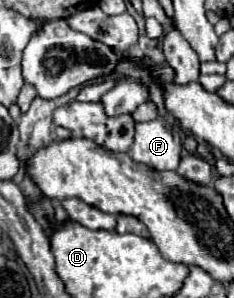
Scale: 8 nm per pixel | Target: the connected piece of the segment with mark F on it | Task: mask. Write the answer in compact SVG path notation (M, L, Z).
M165 119L137 123L135 143L129 149L133 161L151 167L153 171L175 171L181 159L179 131Z

